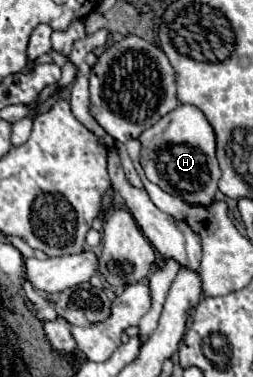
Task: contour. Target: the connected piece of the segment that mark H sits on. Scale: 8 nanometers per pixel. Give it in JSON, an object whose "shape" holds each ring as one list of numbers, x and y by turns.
{"shape":[[180,105,164,115,156,125,140,135,140,163,146,177,170,195,178,195,188,203,212,203,218,191,220,169,216,161,216,135,204,113,194,105]]}

